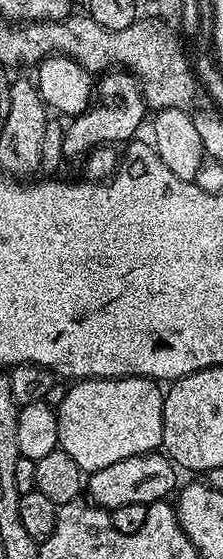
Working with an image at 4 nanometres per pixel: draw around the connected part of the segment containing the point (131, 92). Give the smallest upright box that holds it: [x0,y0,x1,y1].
[64,69,149,160]

